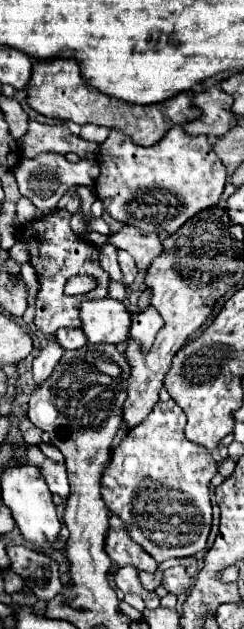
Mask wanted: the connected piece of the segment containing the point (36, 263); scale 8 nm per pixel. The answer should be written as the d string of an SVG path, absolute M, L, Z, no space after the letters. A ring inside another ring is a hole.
M55 209L47 217L33 219L19 227L17 237L29 249L29 263L37 271L39 277L39 293L35 301L35 327L45 335L55 335L57 329L79 327L79 307L89 299L107 297L109 275L99 265L99 247L83 241L71 229L71 213L67 209ZM73 275L89 275L97 281L97 287L83 295L65 295L63 287Z

